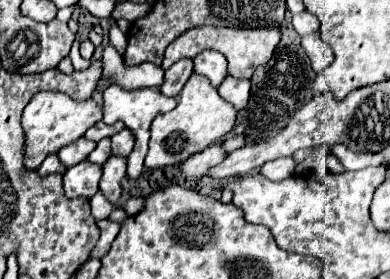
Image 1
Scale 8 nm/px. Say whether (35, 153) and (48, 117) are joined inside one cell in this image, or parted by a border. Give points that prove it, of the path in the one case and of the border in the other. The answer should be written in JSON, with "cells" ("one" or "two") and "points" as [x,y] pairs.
{"cells":"one","points":[[34,134]]}

